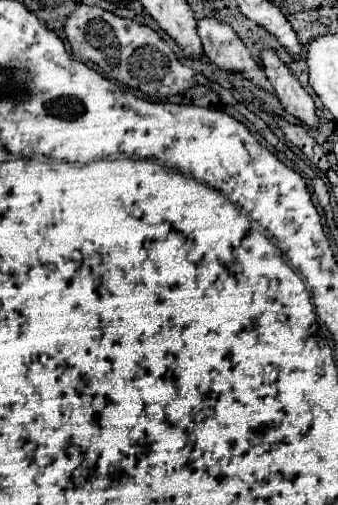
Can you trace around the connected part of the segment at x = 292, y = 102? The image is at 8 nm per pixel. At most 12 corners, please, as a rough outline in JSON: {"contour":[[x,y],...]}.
{"contour":[[262,50],[264,74],[282,108],[308,128],[320,118],[310,94],[278,58]]}

